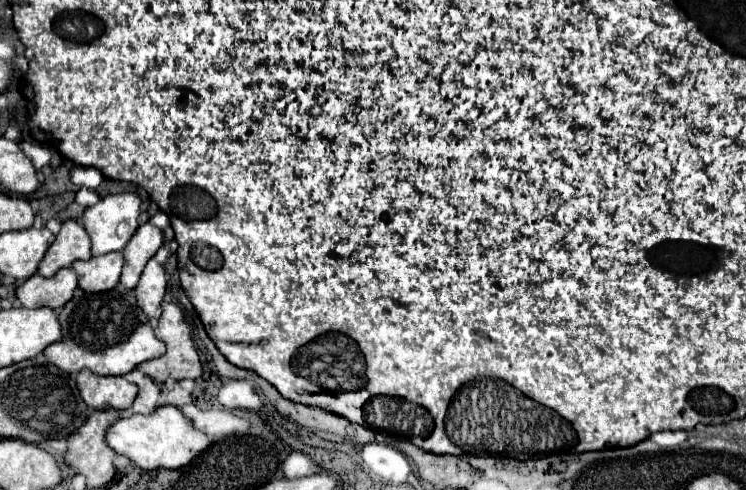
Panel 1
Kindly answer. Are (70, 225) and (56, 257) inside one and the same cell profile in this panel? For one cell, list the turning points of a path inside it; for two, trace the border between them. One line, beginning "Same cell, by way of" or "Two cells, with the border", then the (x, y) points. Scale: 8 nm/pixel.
Same cell, by way of (70, 242)

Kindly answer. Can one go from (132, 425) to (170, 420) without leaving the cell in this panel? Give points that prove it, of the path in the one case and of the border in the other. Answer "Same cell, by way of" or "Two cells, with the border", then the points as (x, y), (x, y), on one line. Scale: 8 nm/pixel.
Same cell, by way of (151, 421)

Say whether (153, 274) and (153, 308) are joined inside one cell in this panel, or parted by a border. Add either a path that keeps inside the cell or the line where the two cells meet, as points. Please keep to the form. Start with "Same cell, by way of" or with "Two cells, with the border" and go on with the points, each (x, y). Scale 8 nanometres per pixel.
Same cell, by way of (148, 290), (149, 307)

